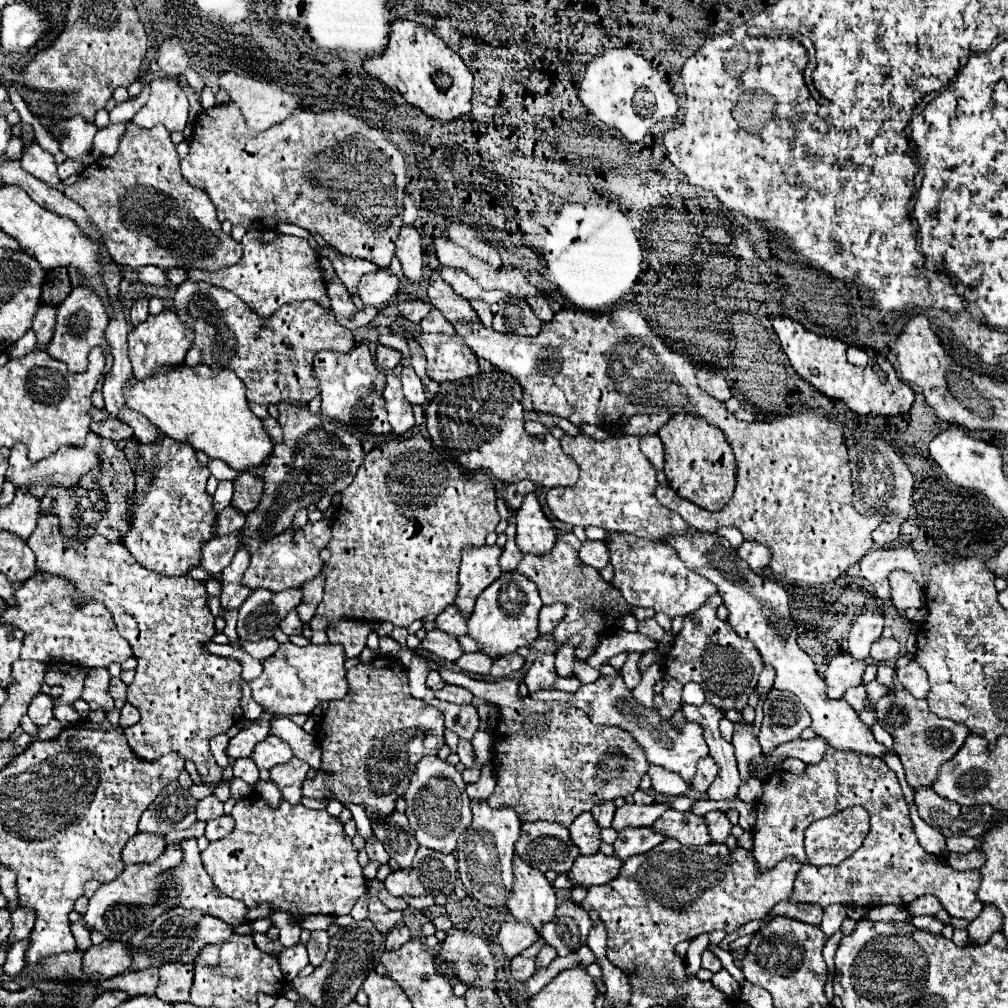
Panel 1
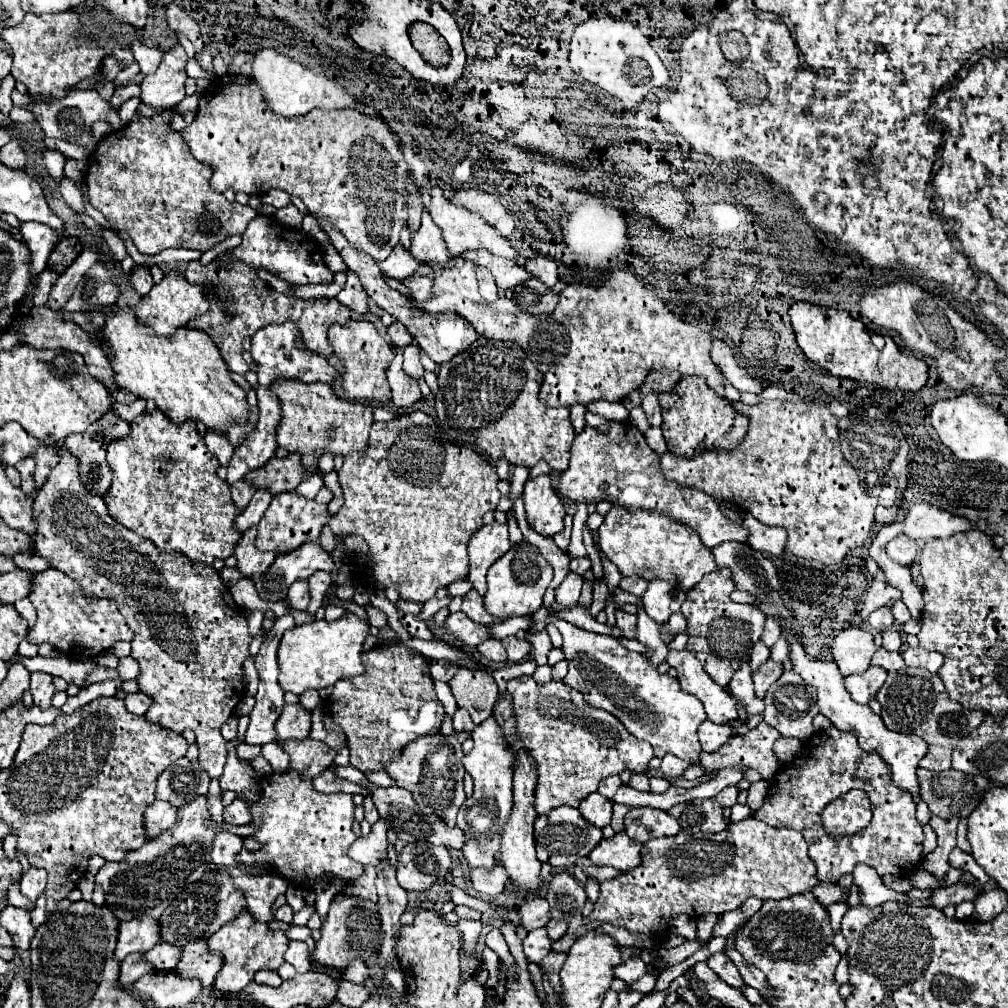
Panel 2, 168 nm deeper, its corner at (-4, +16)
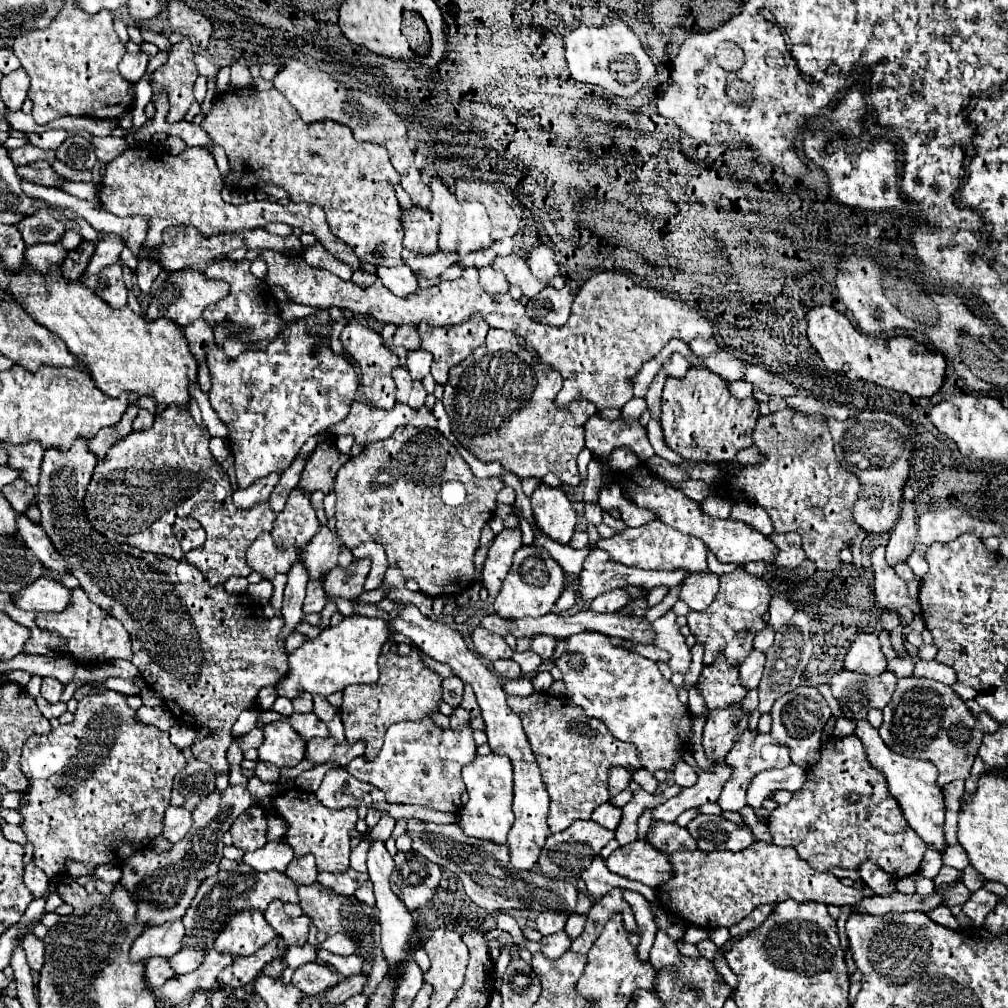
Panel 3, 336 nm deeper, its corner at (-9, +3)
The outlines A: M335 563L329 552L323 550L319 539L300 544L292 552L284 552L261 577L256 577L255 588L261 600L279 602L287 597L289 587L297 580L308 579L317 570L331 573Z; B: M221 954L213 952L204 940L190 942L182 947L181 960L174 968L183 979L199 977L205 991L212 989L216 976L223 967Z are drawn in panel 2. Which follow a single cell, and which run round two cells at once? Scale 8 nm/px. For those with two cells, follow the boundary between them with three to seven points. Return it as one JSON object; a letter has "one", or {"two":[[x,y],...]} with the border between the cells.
{"A":"one","B":"one"}

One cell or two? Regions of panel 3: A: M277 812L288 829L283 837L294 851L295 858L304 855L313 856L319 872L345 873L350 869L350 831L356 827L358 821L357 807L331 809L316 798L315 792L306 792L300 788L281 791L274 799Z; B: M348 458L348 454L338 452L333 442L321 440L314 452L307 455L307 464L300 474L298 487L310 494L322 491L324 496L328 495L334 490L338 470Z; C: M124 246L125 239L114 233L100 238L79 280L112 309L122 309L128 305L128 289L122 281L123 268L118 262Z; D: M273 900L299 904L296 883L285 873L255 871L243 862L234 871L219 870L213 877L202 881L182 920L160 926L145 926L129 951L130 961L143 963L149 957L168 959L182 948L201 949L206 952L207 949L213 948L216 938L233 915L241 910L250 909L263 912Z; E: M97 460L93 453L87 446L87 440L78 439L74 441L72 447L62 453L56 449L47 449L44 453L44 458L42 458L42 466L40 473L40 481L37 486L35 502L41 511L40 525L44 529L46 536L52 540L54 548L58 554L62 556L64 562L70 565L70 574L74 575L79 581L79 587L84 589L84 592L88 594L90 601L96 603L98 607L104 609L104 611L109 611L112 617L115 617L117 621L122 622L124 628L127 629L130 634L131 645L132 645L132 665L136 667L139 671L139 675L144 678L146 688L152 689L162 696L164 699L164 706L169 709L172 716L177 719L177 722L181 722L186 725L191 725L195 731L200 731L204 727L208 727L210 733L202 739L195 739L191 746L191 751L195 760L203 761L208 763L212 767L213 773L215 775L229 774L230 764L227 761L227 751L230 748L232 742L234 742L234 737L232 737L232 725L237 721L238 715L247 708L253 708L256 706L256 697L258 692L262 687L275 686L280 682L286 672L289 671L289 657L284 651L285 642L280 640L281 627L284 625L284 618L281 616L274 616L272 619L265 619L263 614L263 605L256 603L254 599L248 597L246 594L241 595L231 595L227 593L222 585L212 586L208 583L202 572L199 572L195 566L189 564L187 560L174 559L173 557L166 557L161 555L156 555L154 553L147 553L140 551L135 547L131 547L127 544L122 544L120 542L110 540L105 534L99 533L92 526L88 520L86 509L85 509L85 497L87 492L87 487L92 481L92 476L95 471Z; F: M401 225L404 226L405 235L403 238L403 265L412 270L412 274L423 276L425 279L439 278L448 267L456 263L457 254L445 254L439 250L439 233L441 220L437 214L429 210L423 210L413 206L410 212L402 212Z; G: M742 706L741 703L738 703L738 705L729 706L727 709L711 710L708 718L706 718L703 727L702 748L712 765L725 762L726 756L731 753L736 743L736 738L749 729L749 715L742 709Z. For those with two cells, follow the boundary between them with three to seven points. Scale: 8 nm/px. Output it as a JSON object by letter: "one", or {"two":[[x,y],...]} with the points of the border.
{"A":"one","B":"one","C":{"two":[[117,262],[107,264],[97,273],[90,274],[82,281]]},"D":{"two":[[182,920],[184,934],[181,945],[183,947]]},"E":"one","F":{"two":[[404,249],[406,248],[417,253],[432,253],[439,250]]},"G":"one"}

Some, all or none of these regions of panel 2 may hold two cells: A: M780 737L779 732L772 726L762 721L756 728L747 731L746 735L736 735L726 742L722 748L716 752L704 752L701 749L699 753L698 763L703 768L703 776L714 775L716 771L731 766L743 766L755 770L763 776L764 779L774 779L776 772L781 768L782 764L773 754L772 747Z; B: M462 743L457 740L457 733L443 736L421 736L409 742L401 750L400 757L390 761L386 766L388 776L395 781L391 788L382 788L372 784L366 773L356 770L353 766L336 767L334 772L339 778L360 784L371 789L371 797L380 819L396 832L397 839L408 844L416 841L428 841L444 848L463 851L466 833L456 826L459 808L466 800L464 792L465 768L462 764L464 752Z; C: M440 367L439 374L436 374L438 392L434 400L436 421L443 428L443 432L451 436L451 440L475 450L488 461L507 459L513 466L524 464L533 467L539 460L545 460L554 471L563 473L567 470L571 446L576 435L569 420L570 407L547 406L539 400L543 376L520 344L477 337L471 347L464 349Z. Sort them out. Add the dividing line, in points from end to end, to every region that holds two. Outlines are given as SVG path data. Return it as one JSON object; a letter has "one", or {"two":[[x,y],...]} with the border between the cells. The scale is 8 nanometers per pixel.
{"A":"one","B":{"two":[[394,786],[404,787],[425,813],[439,815],[448,824],[455,825]]},"C":"one"}

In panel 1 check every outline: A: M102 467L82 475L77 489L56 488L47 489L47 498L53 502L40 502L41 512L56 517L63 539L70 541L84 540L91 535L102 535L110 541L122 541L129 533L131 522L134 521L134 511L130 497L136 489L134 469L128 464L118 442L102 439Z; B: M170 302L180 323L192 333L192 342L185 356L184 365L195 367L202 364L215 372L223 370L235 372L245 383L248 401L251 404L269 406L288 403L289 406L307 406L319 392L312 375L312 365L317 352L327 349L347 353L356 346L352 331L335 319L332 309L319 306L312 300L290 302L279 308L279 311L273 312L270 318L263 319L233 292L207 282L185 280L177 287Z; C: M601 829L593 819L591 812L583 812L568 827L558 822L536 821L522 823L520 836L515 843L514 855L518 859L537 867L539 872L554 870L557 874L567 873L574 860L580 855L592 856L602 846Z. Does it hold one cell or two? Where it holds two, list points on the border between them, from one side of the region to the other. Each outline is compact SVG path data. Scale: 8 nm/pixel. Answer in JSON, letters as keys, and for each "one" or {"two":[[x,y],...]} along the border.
{"A":"one","B":"one","C":{"two":[[568,827],[571,842],[580,854]]}}

